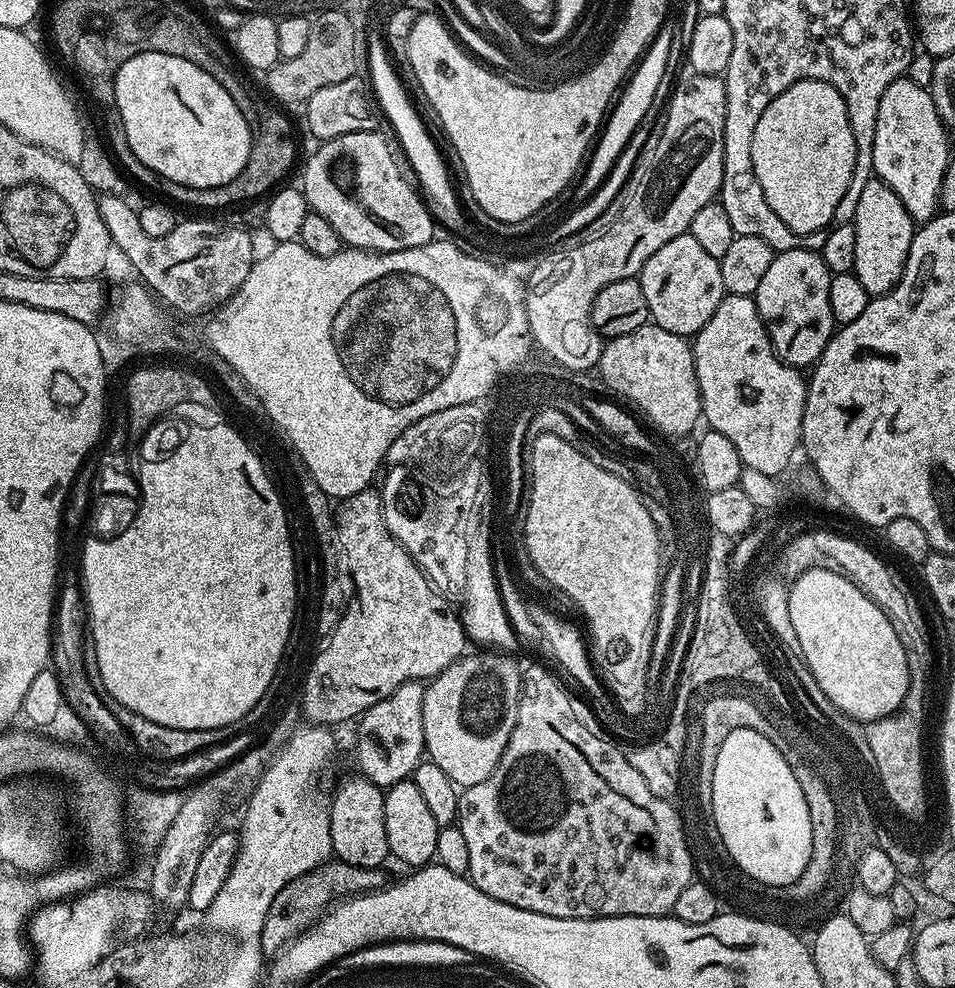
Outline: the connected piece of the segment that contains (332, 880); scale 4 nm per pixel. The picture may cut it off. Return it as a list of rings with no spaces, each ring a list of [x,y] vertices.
[[[329,862],[292,880],[281,890],[278,898],[274,898],[270,914],[266,914],[266,922],[260,935],[265,957],[272,958],[283,952],[284,947],[315,924],[333,902],[361,892],[375,892],[376,889],[385,887],[386,879],[384,880],[382,873],[380,868],[359,868],[343,862]]]

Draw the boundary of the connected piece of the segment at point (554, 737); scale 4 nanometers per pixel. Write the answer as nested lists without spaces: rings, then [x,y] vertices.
[[[532,664],[529,668],[523,669],[520,677],[520,705],[516,711],[516,725],[510,734],[510,740],[506,746],[506,750],[502,754],[502,758],[498,762],[498,766],[494,766],[494,770],[490,774],[490,778],[486,778],[482,782],[478,782],[474,786],[463,789],[460,792],[460,811],[458,813],[458,827],[462,835],[466,838],[467,853],[469,855],[469,868],[467,877],[472,881],[474,886],[478,886],[478,890],[482,890],[482,894],[490,894],[490,898],[494,898],[498,902],[506,902],[510,906],[518,906],[522,910],[530,910],[534,914],[546,914],[550,918],[566,918],[567,920],[593,920],[595,916],[666,916],[669,915],[674,906],[674,901],[678,898],[678,894],[682,894],[682,890],[686,890],[686,886],[694,879],[694,869],[692,859],[690,858],[690,850],[686,849],[681,840],[682,822],[680,816],[676,813],[675,807],[669,801],[658,798],[654,794],[650,794],[650,789],[646,786],[646,782],[642,782],[642,774],[638,774],[638,770],[634,770],[634,766],[630,766],[627,755],[621,750],[615,739],[610,738],[608,732],[605,731],[603,725],[596,720],[595,714],[589,705],[585,703],[579,695],[575,696],[572,692],[564,689],[564,684],[552,672],[547,672],[540,664]]]

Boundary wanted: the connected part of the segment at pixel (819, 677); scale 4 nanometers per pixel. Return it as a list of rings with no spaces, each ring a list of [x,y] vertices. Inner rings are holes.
[[[807,568],[800,576],[795,577],[791,584],[787,591],[792,633],[801,647],[803,663],[819,695],[828,698],[838,710],[853,720],[873,721],[896,712],[906,698],[908,668],[904,643],[898,638],[890,618],[886,618],[884,611],[858,584],[847,580],[841,572],[831,572],[825,568]]]

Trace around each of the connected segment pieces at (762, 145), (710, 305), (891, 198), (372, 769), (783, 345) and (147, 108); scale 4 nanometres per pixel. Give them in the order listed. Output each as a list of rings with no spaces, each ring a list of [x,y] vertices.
[[[799,80],[762,112],[751,138],[750,154],[767,205],[790,231],[804,235],[827,229],[852,181],[857,158],[845,100],[829,83]]]
[[[687,234],[670,238],[662,250],[654,250],[642,266],[638,279],[646,297],[651,323],[685,338],[695,337],[702,326],[714,318],[726,295],[720,262],[710,258],[705,248]]]
[[[878,178],[866,182],[862,195],[858,197],[854,226],[854,266],[858,282],[866,286],[869,297],[881,296],[891,290],[902,278],[902,270],[906,266],[906,258],[910,250],[912,236],[916,233],[917,225],[912,215],[902,206],[902,198],[886,186]]]
[[[411,680],[394,694],[382,698],[374,706],[370,706],[359,721],[365,732],[360,745],[356,748],[356,760],[360,763],[359,771],[368,779],[381,786],[391,786],[399,780],[411,777],[416,765],[425,755],[424,731],[422,730],[422,698],[425,685]]]
[[[791,248],[785,252],[775,253],[766,270],[762,282],[758,282],[758,290],[755,294],[756,312],[764,320],[764,329],[768,331],[768,337],[772,348],[776,351],[776,357],[801,370],[815,365],[820,355],[826,350],[826,346],[832,341],[834,321],[830,310],[830,282],[833,273],[824,265],[819,251],[810,248]]]
[[[157,52],[138,54],[134,58],[122,62],[122,66],[116,72],[116,78],[112,86],[112,95],[114,97],[115,111],[120,111],[118,123],[125,128],[126,139],[130,144],[130,150],[138,156],[138,160],[144,166],[154,171],[155,174],[161,175],[162,178],[169,179],[171,182],[182,183],[183,186],[188,187],[218,187],[234,179],[242,170],[242,166],[246,166],[246,162],[250,158],[250,150],[252,149],[252,125],[246,122],[242,110],[238,110],[234,98],[230,94],[226,94],[223,86],[213,76],[206,74],[206,70],[202,70],[194,62],[184,64],[184,60],[172,60],[172,56],[159,56]]]

